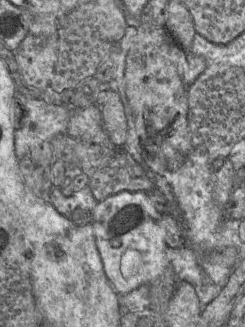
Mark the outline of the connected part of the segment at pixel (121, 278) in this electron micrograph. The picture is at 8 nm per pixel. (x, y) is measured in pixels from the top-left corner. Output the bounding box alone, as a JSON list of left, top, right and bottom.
[91,191,169,295]

